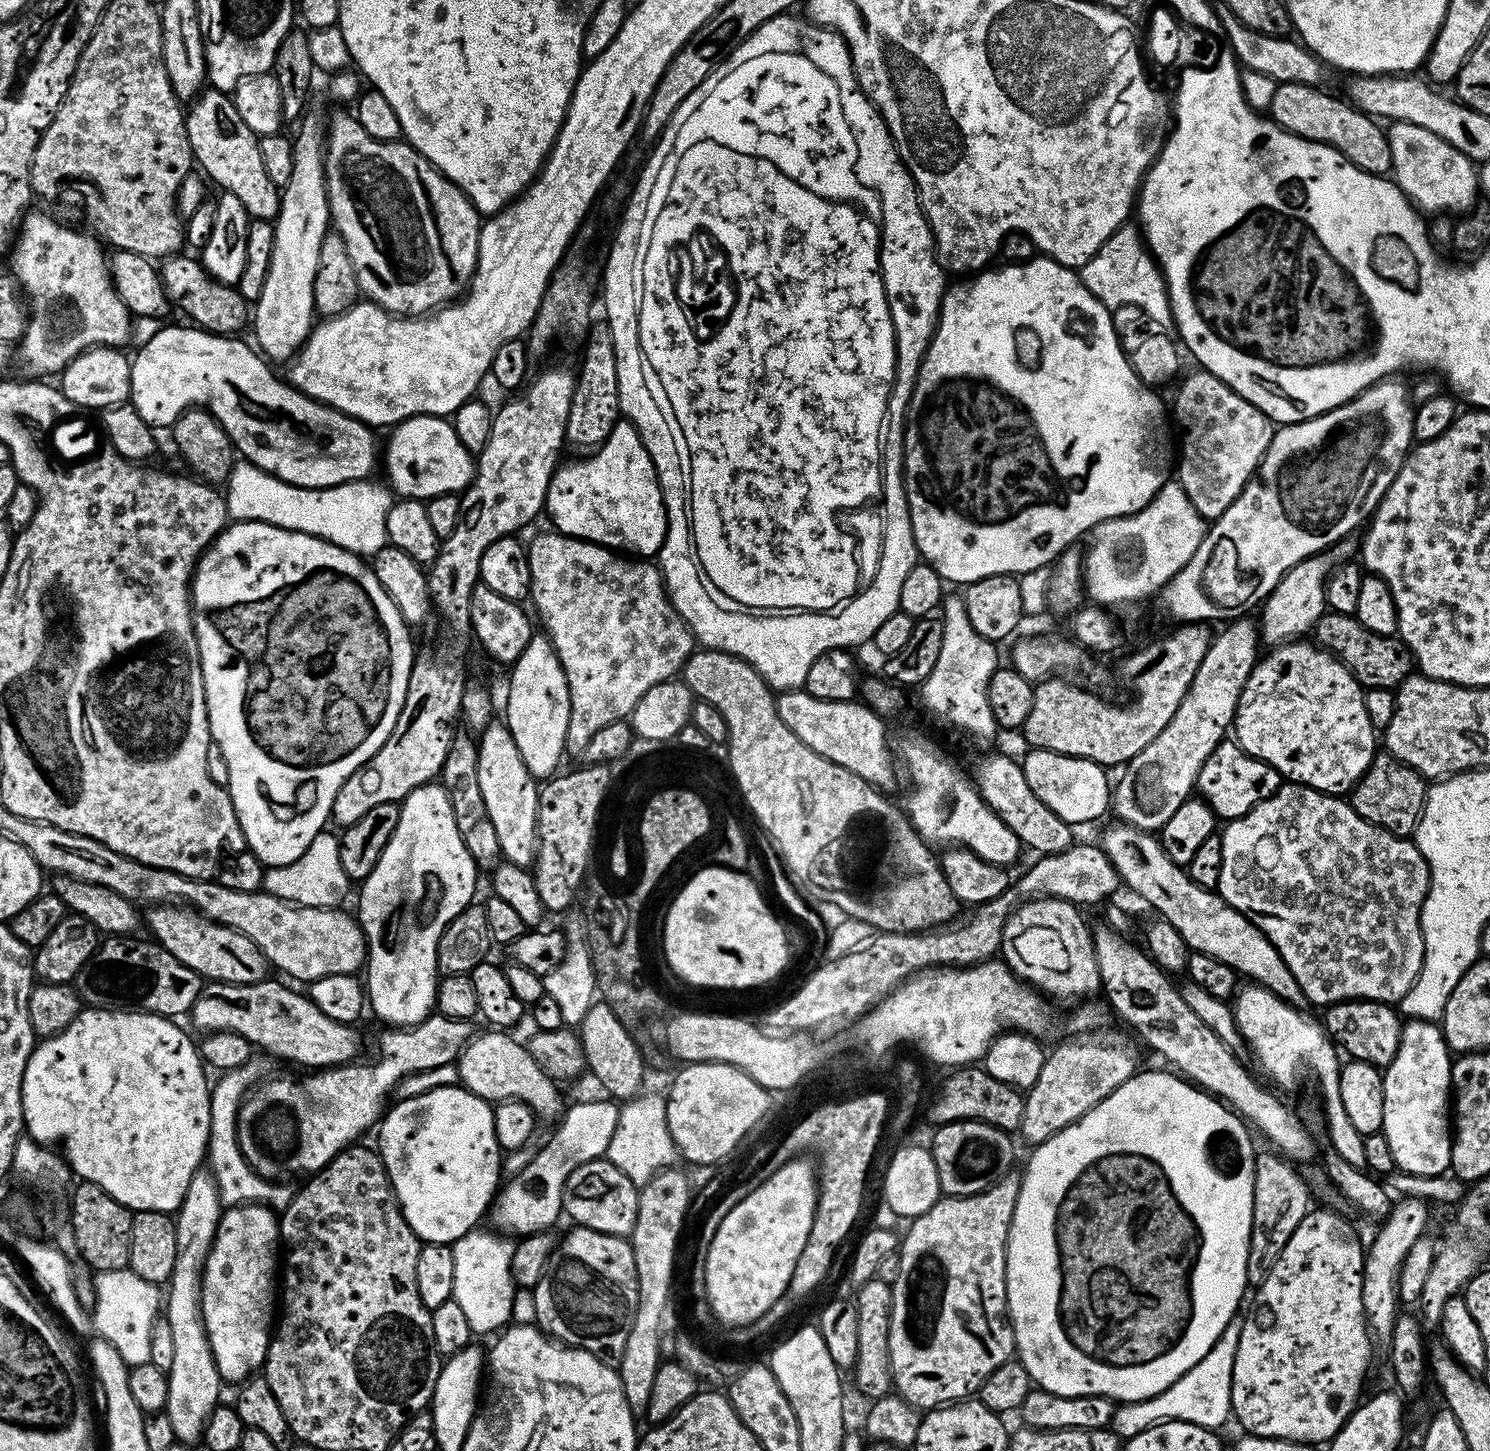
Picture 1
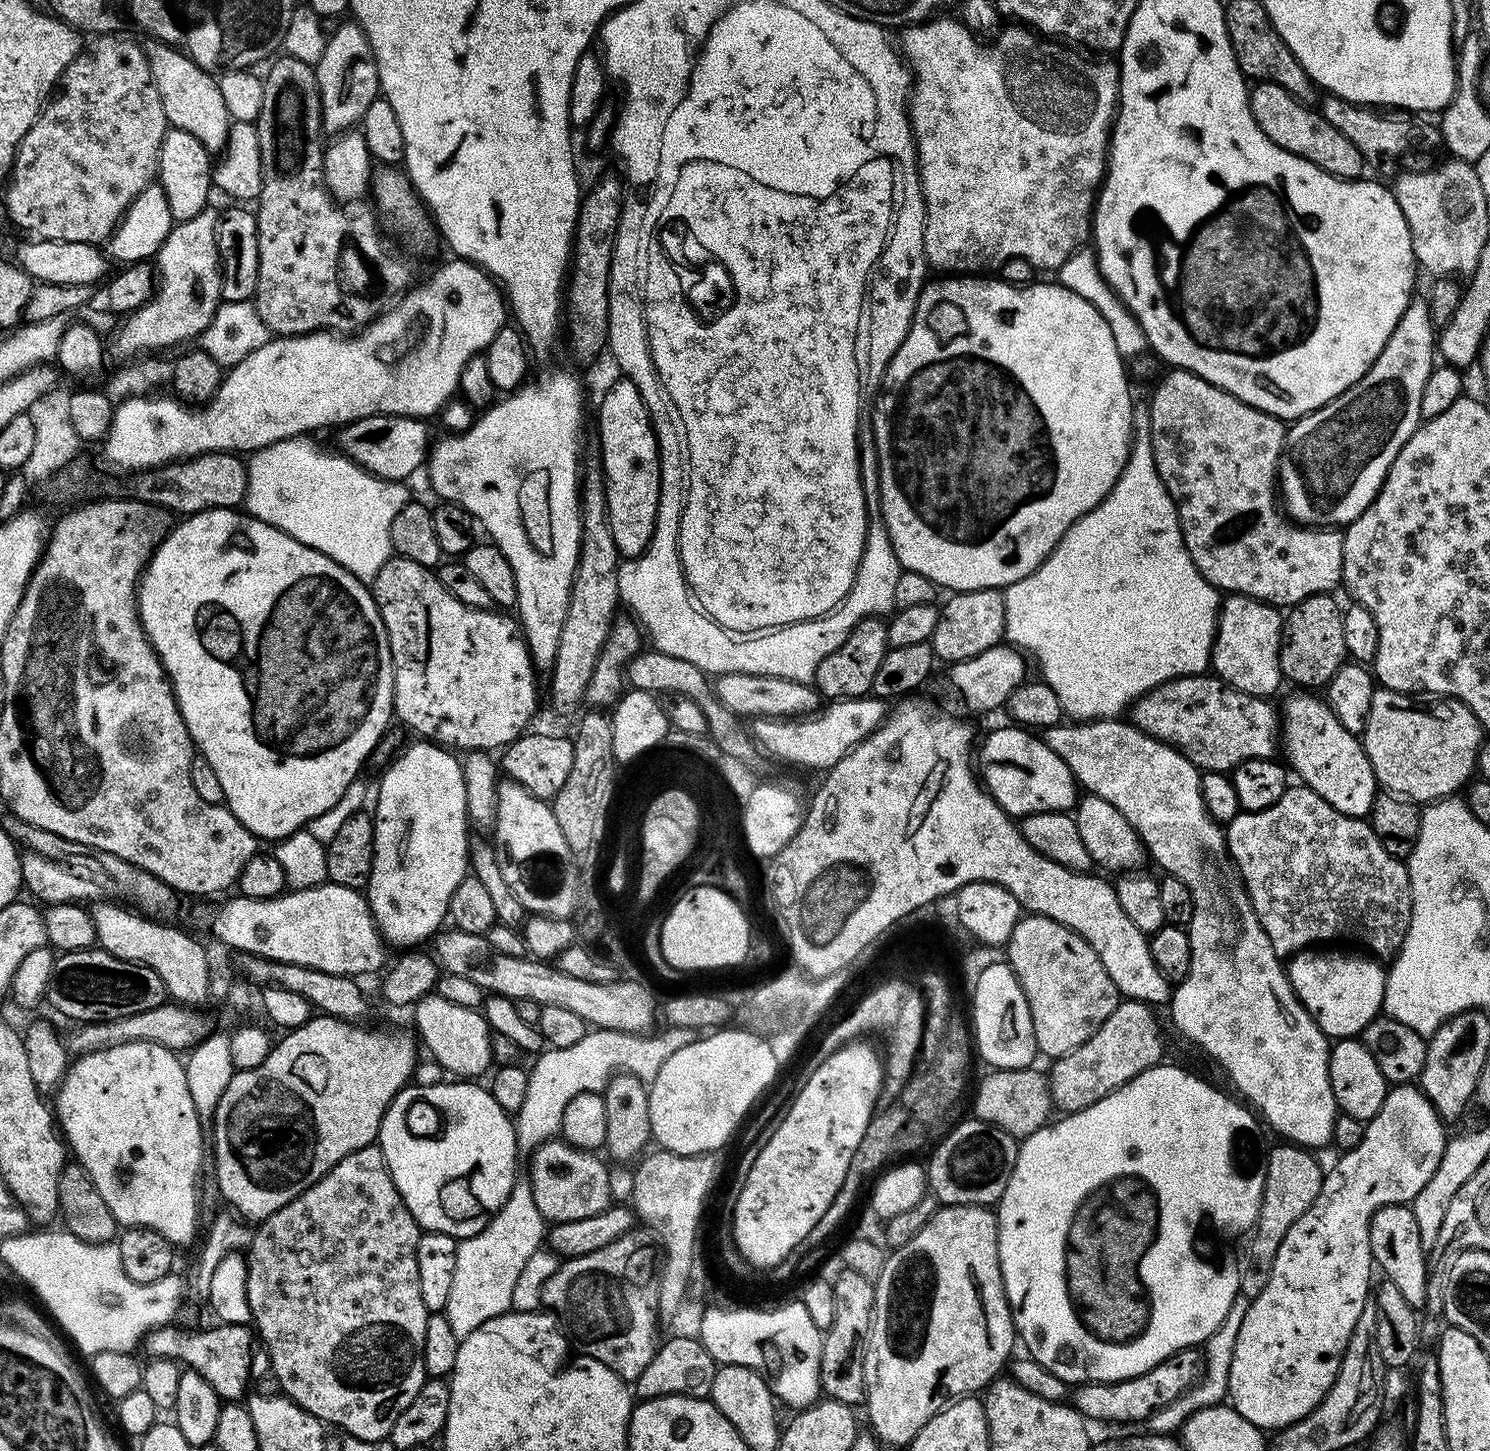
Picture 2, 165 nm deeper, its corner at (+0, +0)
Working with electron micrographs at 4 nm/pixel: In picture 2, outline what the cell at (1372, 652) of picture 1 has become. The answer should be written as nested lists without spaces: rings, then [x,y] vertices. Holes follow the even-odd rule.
[[[1332,594],[1311,596],[1300,604],[1293,604],[1287,615],[1284,616],[1284,631],[1280,633],[1280,674],[1285,681],[1293,680],[1301,684],[1304,690],[1320,690],[1327,685],[1334,674],[1349,659],[1346,650],[1346,638],[1342,634],[1342,618],[1344,617],[1341,605],[1336,605],[1337,597]]]

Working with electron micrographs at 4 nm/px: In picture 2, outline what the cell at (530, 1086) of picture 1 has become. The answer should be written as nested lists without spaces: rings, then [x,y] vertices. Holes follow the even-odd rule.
[[[435,994],[430,996],[424,996],[419,1000],[418,1003],[414,1006],[414,1027],[416,1026],[417,1030],[420,1031],[419,1039],[422,1041],[424,1039],[424,1044],[428,1047],[427,1055],[431,1057],[431,1059],[437,1060],[440,1065],[444,1068],[445,1073],[451,1074],[452,1072],[454,1075],[453,1077],[456,1078],[480,1078],[476,1076],[480,1076],[483,1074],[484,1071],[487,1073],[489,1069],[493,1067],[493,1059],[492,1059],[492,1035],[493,1033],[490,1031],[487,1021],[484,1019],[483,1011],[474,1009],[474,1008],[467,1008],[466,1006],[458,1006],[454,1002],[446,1002],[446,998],[442,998],[441,996],[437,996]]]

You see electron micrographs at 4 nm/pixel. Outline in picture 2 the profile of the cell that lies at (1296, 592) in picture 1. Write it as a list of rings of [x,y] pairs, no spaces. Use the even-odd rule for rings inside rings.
[[[1229,595],[1221,603],[1216,626],[1216,641],[1212,643],[1210,668],[1225,684],[1242,690],[1251,696],[1275,697],[1275,692],[1282,685],[1280,674],[1280,633],[1284,631],[1284,616],[1281,609],[1264,604],[1249,596]]]

